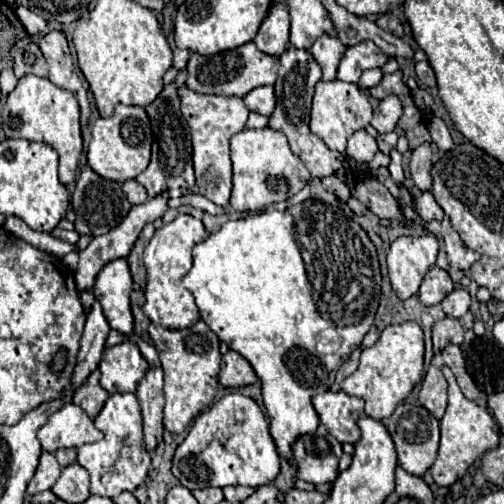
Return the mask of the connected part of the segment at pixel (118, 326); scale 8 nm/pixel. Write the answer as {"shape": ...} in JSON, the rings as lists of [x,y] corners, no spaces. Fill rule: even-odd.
{"shape":[[[124,258],[112,260],[102,268],[92,292],[100,300],[110,328],[124,336],[134,334],[134,318],[130,310],[132,276]]]}

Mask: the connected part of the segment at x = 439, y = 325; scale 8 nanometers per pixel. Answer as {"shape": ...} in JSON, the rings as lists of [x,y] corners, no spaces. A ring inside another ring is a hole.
{"shape":[[[444,318],[444,320],[438,320],[434,326],[432,326],[432,342],[434,342],[434,348],[446,348],[448,344],[462,344],[462,338],[464,338],[464,328],[460,326],[460,320],[456,318]]]}

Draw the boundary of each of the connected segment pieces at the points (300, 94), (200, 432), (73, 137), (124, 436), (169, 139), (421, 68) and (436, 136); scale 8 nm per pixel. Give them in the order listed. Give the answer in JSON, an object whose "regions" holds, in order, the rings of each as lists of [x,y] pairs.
{"regions":[[[[288,48],[280,56],[280,72],[278,72],[278,80],[274,84],[276,108],[270,114],[268,126],[272,130],[280,130],[280,132],[286,134],[292,152],[296,156],[300,156],[300,160],[306,164],[306,168],[310,170],[310,174],[314,178],[332,176],[332,174],[336,174],[338,168],[344,168],[344,166],[350,166],[356,174],[368,174],[368,172],[374,172],[380,166],[388,166],[390,158],[384,156],[382,152],[376,152],[370,162],[358,164],[354,158],[350,158],[344,152],[330,152],[328,146],[318,136],[312,136],[308,122],[310,122],[310,104],[312,104],[312,96],[314,96],[314,86],[316,86],[318,80],[320,80],[320,66],[316,66],[316,60],[312,58],[312,54],[308,54],[308,50]]],[[[238,392],[222,396],[214,406],[196,416],[186,440],[176,448],[172,474],[190,490],[208,486],[264,486],[280,472],[280,456],[268,432],[268,420],[260,406]]],[[[28,74],[20,78],[14,92],[8,94],[2,110],[2,130],[8,138],[24,138],[32,142],[50,144],[60,156],[60,182],[66,186],[76,180],[80,154],[82,154],[82,132],[80,132],[80,108],[72,92],[54,86],[48,78]]],[[[110,394],[94,424],[104,438],[78,448],[78,464],[90,472],[90,492],[116,498],[126,490],[136,490],[150,470],[150,454],[142,440],[142,414],[136,394]]],[[[186,70],[178,72],[178,78],[174,84],[164,86],[160,96],[146,106],[146,112],[152,122],[154,130],[154,144],[152,144],[152,160],[148,168],[136,178],[146,190],[148,196],[154,198],[160,192],[168,190],[168,180],[176,180],[176,188],[192,188],[194,186],[194,170],[192,170],[192,142],[188,134],[188,124],[184,118],[180,118],[180,98],[176,94],[176,86],[186,80]]],[[[416,62],[416,76],[427,87],[432,88],[437,85],[436,78],[434,78],[434,70],[430,68],[428,62]]],[[[430,118],[430,122],[428,122],[428,132],[430,132],[430,136],[432,136],[432,142],[436,142],[436,146],[440,148],[440,150],[444,150],[444,152],[448,152],[452,146],[454,146],[454,142],[452,142],[452,138],[450,138],[450,132],[448,132],[448,126],[444,124],[444,120],[440,120],[440,118]]]]}

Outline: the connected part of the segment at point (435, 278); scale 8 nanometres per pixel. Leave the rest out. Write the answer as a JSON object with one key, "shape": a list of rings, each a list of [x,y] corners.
{"shape":[[[432,266],[428,270],[428,274],[424,276],[422,284],[420,284],[420,290],[418,290],[418,298],[422,304],[426,306],[434,306],[434,304],[440,304],[442,298],[446,294],[450,294],[452,290],[456,288],[456,284],[452,282],[452,278],[448,276],[446,270],[438,268],[438,266]]]}

